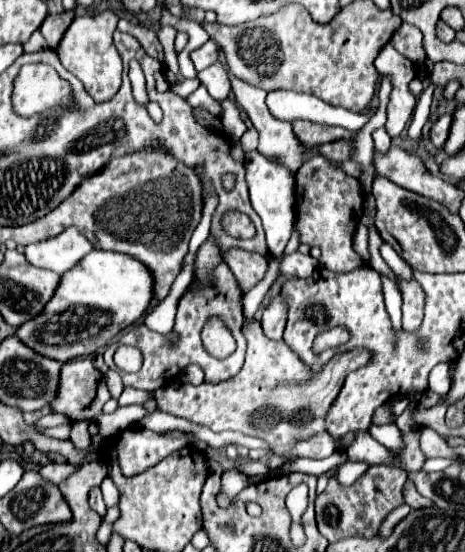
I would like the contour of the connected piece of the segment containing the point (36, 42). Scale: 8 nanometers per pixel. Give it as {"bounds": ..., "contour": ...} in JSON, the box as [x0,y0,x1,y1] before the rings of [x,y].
{"bounds":[23,30,49,52],"contour":[[[39,30],[33,32],[31,38],[23,44],[23,50],[25,50],[25,52],[39,52],[39,50],[47,50],[47,48],[49,48],[49,46],[47,46],[47,42],[45,42],[45,38],[41,36]]]}

